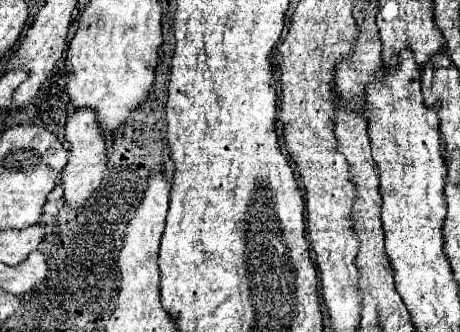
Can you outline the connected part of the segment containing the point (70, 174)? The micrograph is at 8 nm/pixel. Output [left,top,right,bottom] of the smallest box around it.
[60,111,106,209]

